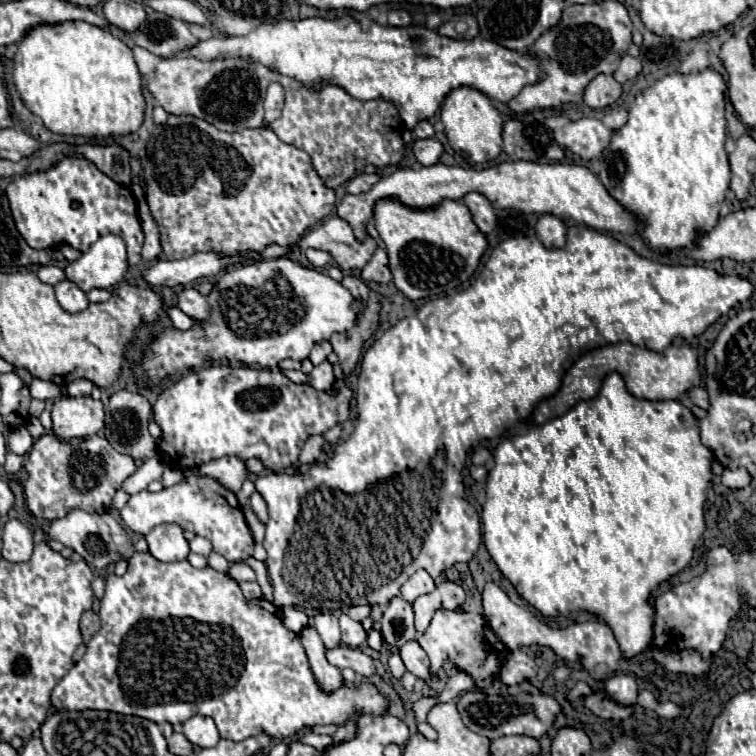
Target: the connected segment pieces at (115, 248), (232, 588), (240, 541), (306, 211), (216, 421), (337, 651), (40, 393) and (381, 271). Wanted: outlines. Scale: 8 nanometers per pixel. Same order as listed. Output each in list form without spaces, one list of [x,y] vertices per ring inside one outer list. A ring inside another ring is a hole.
[[[99,237],[79,259],[65,265],[65,279],[73,281],[81,291],[95,287],[109,289],[127,273],[127,251],[119,237]]]
[[[135,551],[133,559],[129,563],[129,569],[123,577],[117,577],[117,575],[107,577],[99,617],[101,617],[101,629],[87,643],[85,655],[81,657],[81,661],[77,661],[71,667],[71,671],[55,685],[55,689],[51,693],[51,703],[57,709],[69,709],[69,711],[105,709],[105,711],[115,711],[115,713],[123,713],[123,715],[139,715],[139,717],[155,721],[155,723],[169,721],[171,725],[183,723],[193,715],[207,715],[207,717],[215,719],[221,737],[231,739],[231,741],[243,741],[243,739],[253,737],[255,733],[261,733],[261,731],[269,733],[273,739],[287,739],[287,737],[295,735],[297,731],[309,729],[313,725],[327,725],[327,723],[345,725],[349,721],[349,717],[355,713],[357,715],[361,715],[361,713],[381,715],[387,709],[387,699],[383,695],[379,695],[371,683],[361,683],[355,689],[343,685],[343,689],[339,689],[339,693],[331,693],[331,695],[323,693],[319,689],[319,685],[315,685],[315,677],[311,677],[311,669],[307,665],[307,655],[305,655],[305,649],[303,649],[299,637],[283,625],[283,621],[279,617],[279,609],[275,609],[275,605],[265,601],[265,599],[261,599],[261,601],[245,599],[235,579],[231,579],[229,575],[219,573],[211,567],[195,569],[195,567],[191,567],[189,561],[163,563],[163,561],[157,561],[155,557],[151,557],[151,553],[137,553]]]
[[[189,475],[181,483],[173,487],[165,487],[157,493],[151,491],[141,491],[129,497],[125,507],[119,511],[123,523],[139,533],[147,535],[155,525],[161,523],[177,523],[185,531],[193,531],[199,537],[205,537],[213,543],[215,553],[223,555],[229,563],[245,561],[249,555],[253,555],[253,535],[245,523],[241,505],[237,497],[227,491],[225,487],[217,487],[217,481],[211,477],[199,477],[199,475]],[[229,497],[229,501],[225,499]]]
[[[169,115],[169,119],[163,125],[155,125],[149,141],[147,141],[147,163],[143,163],[143,181],[145,181],[145,195],[147,195],[147,203],[151,209],[151,215],[159,227],[161,233],[161,247],[163,253],[167,255],[167,259],[185,259],[191,257],[195,253],[207,253],[207,251],[215,251],[215,253],[223,253],[227,257],[231,255],[241,255],[241,253],[249,253],[249,251],[263,251],[267,245],[295,245],[303,233],[313,227],[315,223],[319,223],[321,219],[325,219],[333,209],[335,209],[335,191],[329,189],[325,185],[325,181],[317,175],[311,157],[293,147],[283,143],[273,129],[269,129],[269,123],[265,123],[263,127],[257,129],[243,129],[241,133],[227,133],[227,131],[219,131],[215,125],[207,123],[205,119],[193,117],[193,115]]]
[[[213,365],[201,371],[189,371],[177,383],[167,387],[153,405],[153,415],[163,429],[163,437],[173,441],[173,447],[181,459],[185,457],[185,467],[199,467],[211,459],[233,455],[241,461],[255,457],[265,469],[281,473],[297,463],[299,451],[311,435],[321,435],[333,425],[349,419],[353,391],[345,381],[335,381],[333,389],[335,393],[317,391],[307,383],[297,385],[283,373],[273,373],[269,369]]]
[[[339,645],[335,649],[327,649],[327,661],[339,669],[351,667],[355,673],[359,675],[373,675],[375,667],[373,667],[373,659],[369,655],[365,655],[361,649],[353,649],[347,645]]]
[[[33,379],[29,389],[31,389],[33,399],[43,399],[43,401],[57,399],[61,395],[61,389],[55,383],[49,383],[49,381],[43,381],[43,379]]]
[[[383,245],[377,247],[371,261],[363,267],[361,279],[363,281],[375,281],[375,283],[389,283],[391,281],[391,271],[389,271],[389,263],[387,263],[387,251],[385,251]]]

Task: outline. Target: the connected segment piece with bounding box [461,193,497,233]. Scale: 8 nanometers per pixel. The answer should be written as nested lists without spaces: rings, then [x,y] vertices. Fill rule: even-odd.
[[[467,193],[461,197],[461,201],[469,207],[475,225],[479,227],[481,233],[491,233],[495,229],[497,217],[493,213],[491,203],[481,195],[481,193]]]

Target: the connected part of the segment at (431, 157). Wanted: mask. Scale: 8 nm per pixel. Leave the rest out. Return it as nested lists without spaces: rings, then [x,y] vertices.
[[[435,137],[415,139],[411,149],[413,149],[413,153],[421,165],[435,165],[439,161],[439,155],[443,153],[443,147]]]

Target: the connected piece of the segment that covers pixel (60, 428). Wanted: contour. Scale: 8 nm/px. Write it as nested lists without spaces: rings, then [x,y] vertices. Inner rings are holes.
[[[61,397],[51,413],[53,431],[61,439],[91,437],[103,427],[103,403],[91,397]]]

